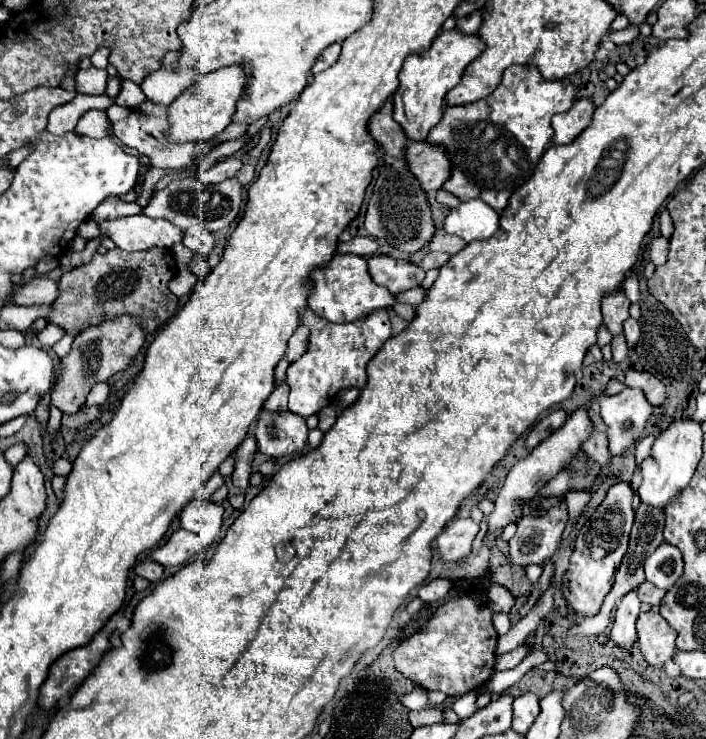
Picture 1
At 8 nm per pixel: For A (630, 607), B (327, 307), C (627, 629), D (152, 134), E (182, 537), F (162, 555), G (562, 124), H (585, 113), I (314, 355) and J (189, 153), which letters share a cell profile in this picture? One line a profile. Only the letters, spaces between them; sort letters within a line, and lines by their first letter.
A C
B
D J
E F
G H
I

